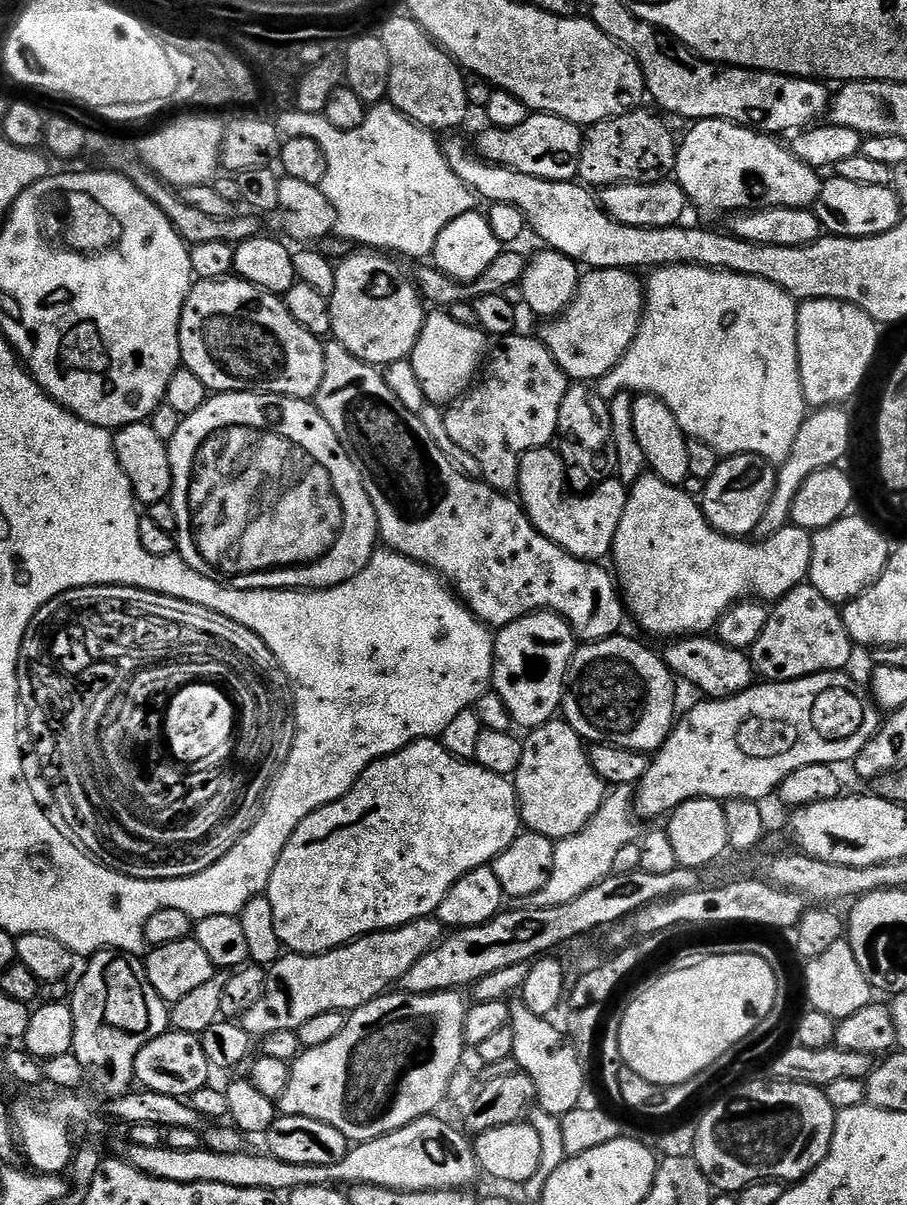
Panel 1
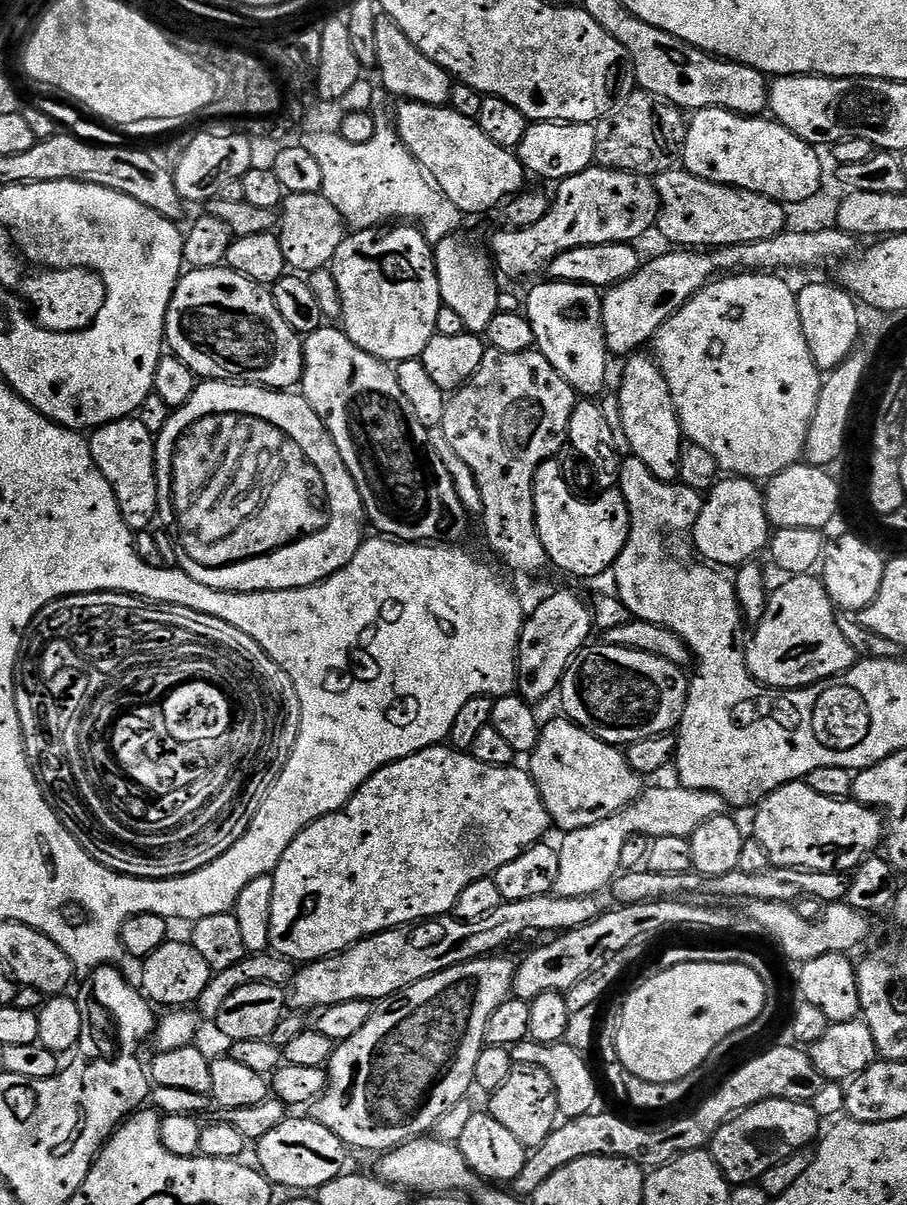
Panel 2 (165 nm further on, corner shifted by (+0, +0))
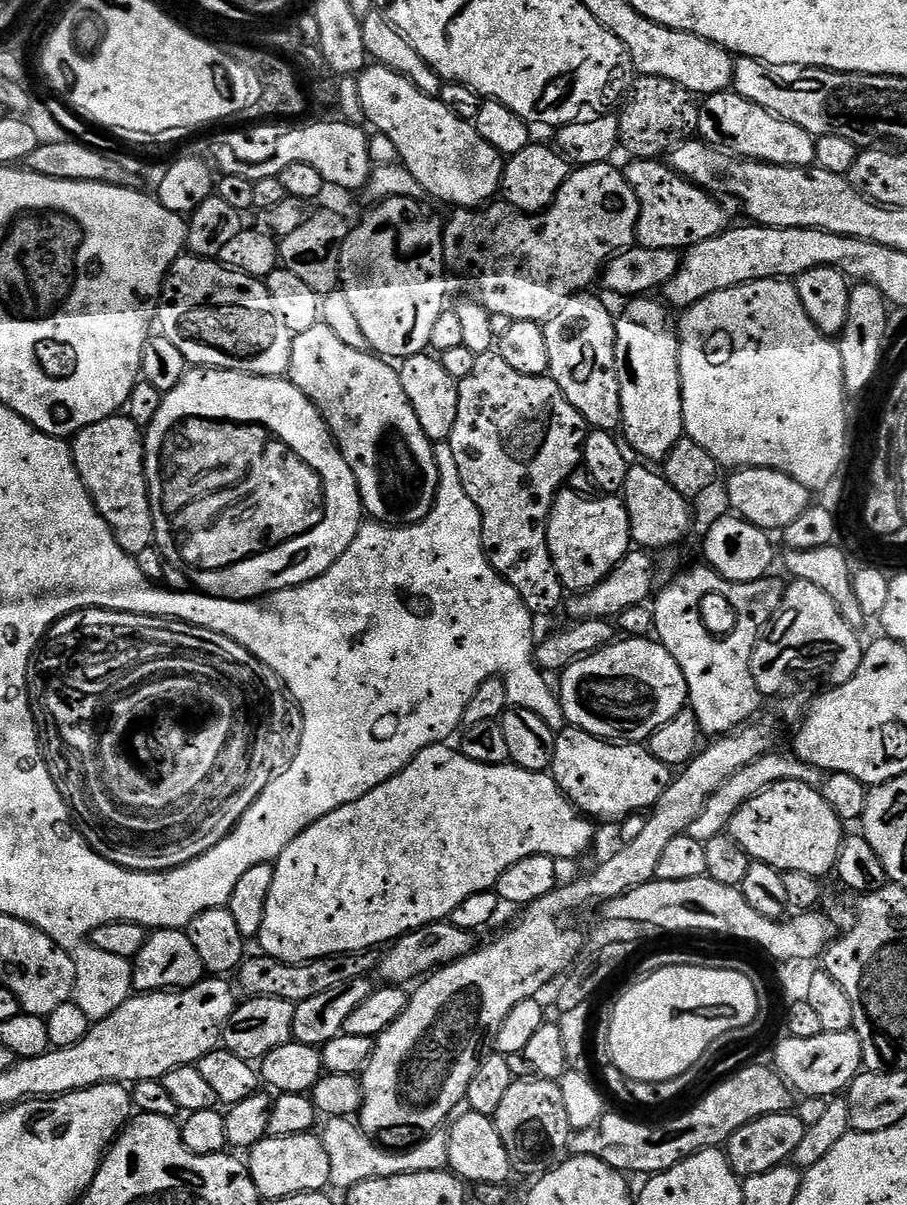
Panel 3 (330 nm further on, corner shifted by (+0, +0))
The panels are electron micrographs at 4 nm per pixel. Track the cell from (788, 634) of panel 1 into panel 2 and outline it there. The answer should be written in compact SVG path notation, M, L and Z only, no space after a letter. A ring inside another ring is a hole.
M789 575L781 588L771 589L766 614L746 644L748 669L767 688L809 688L831 676L841 676L858 657L840 629L838 609L819 575Z

